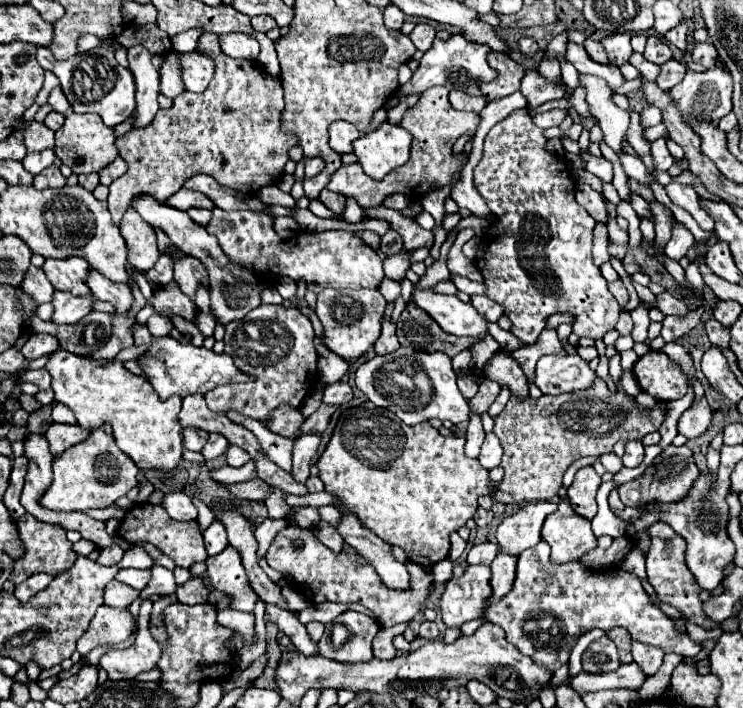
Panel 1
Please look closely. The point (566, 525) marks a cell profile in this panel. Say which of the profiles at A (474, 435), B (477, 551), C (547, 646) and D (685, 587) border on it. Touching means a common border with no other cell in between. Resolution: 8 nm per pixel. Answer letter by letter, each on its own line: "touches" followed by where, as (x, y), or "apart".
A: apart
B: apart
C: touches (550, 553)
D: apart

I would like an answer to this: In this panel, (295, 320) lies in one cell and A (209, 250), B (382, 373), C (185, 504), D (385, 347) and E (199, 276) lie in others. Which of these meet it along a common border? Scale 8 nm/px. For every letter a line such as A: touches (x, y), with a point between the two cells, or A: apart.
A: touches (245, 314)
B: apart
C: apart
D: apart
E: apart

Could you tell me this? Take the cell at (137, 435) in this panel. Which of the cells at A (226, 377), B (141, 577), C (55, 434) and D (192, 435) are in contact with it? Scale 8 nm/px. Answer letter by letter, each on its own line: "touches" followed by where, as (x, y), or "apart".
A: touches (157, 393)
B: apart
C: touches (83, 427)
D: touches (182, 437)

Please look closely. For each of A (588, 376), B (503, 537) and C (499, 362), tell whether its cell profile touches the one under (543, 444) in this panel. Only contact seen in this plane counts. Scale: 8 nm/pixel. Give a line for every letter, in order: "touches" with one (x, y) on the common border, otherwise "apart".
A: touches (571, 391)
B: touches (535, 501)
C: touches (518, 399)

